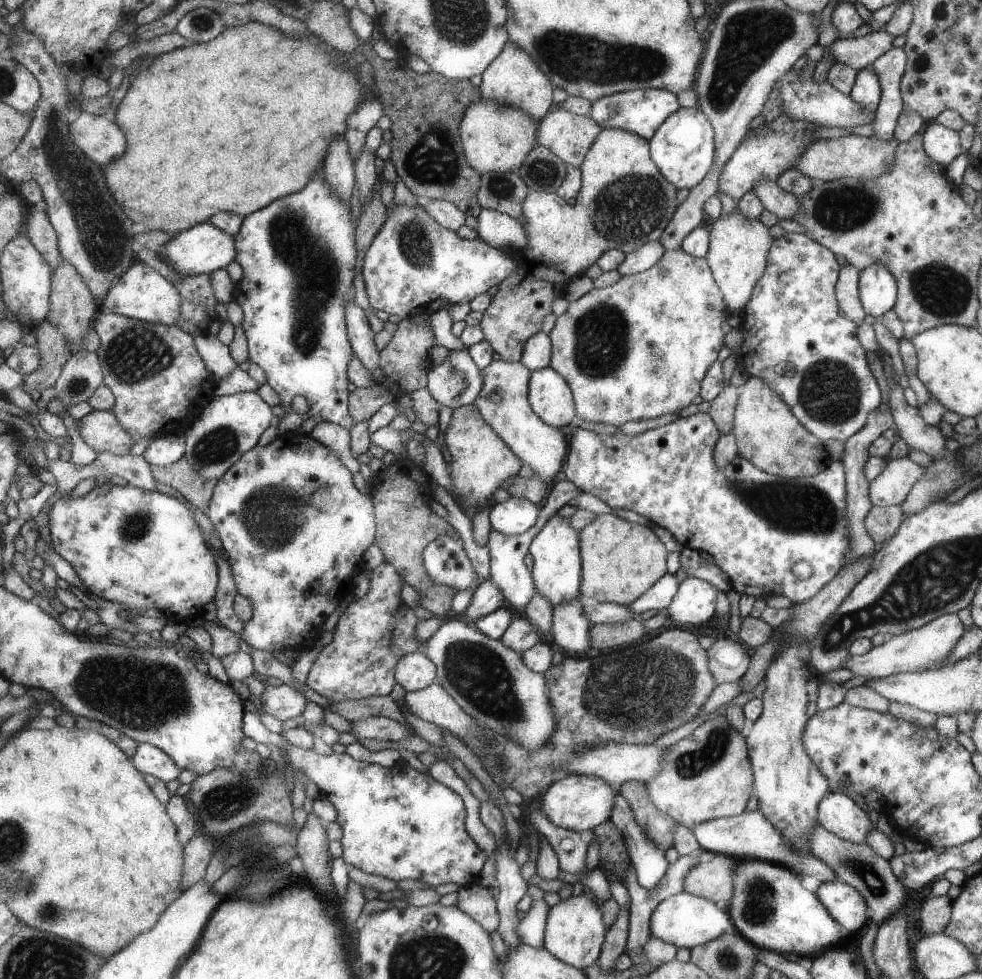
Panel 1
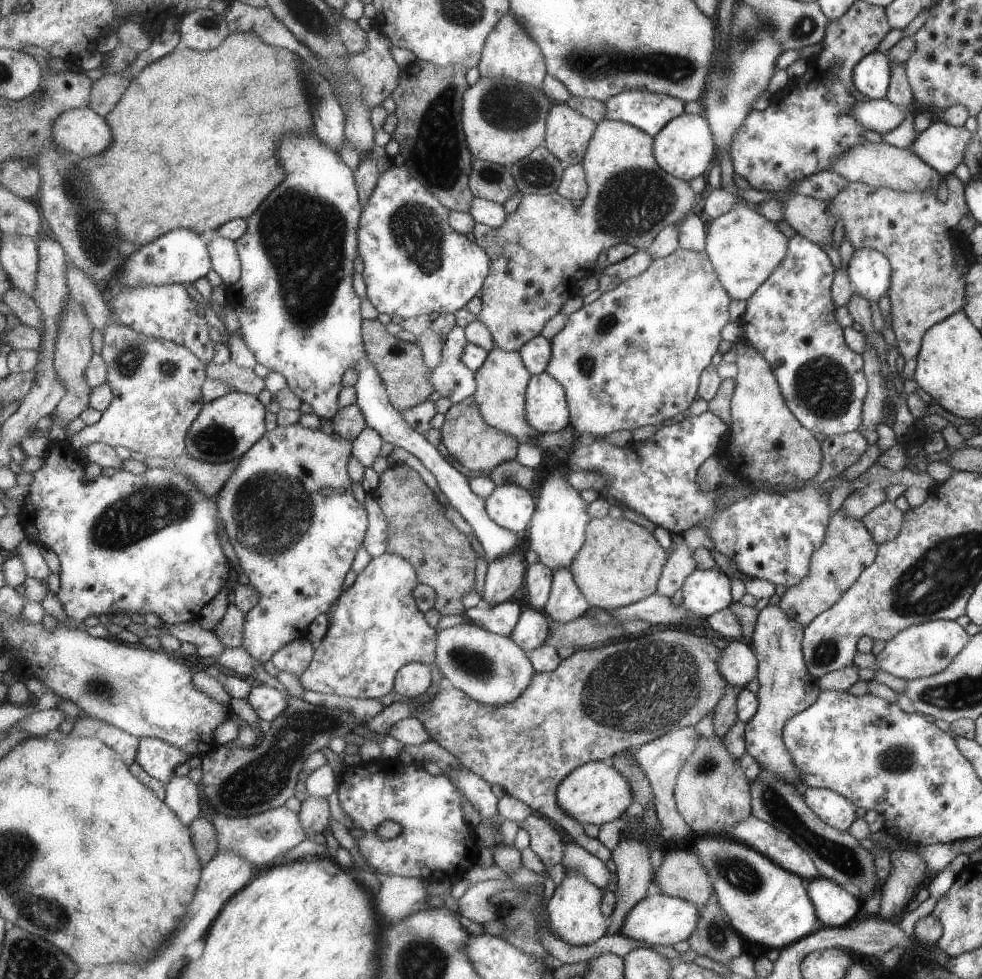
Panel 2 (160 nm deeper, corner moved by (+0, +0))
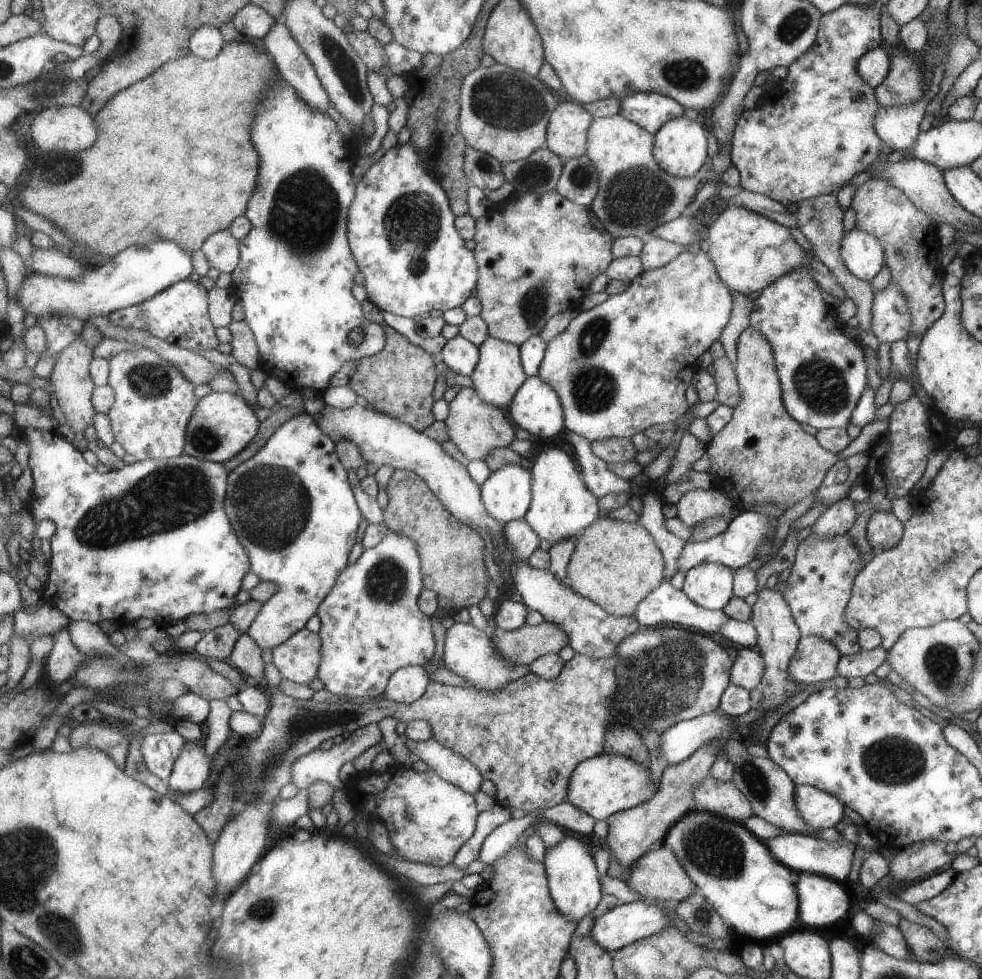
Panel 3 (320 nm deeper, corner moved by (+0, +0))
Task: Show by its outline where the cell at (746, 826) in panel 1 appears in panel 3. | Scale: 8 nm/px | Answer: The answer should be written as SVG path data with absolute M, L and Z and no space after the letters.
M789 833L783 837L768 840L766 843L773 858L787 868L798 873L811 873L828 876L842 882L846 880L851 866L851 858L855 844L841 839L840 841L824 841L796 833Z

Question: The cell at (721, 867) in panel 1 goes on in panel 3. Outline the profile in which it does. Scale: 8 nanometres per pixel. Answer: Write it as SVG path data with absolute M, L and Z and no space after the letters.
M663 844L655 850L649 849L637 860L634 860L623 881L645 900L667 901L671 902L672 905L696 892L693 881L680 865L680 861L676 859L672 849L668 849Z

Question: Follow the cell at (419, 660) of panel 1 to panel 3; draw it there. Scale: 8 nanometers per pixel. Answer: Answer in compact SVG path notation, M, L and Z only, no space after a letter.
M401 667L389 679L384 697L398 703L416 703L430 686L430 674L425 667Z

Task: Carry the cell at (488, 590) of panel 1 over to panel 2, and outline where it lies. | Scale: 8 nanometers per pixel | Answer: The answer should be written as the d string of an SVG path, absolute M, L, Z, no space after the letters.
M523 534L521 547L489 562L484 584L484 605L504 603L526 582L528 564L525 553L531 549L527 534Z

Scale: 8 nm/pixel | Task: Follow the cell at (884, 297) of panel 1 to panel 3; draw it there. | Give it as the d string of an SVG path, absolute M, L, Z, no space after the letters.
M855 226L842 234L840 255L847 270L864 281L870 281L884 264L884 248L880 241Z

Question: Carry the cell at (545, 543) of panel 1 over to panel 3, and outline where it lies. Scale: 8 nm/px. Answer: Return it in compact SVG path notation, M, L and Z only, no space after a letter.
M549 445L541 450L532 466L532 475L534 497L525 517L541 540L547 540L552 545L558 540L575 536L598 517L595 504L598 500L585 488L581 474L575 470L571 458L559 448Z

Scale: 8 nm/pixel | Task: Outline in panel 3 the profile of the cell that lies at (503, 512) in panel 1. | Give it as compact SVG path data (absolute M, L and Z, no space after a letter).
M506 464L495 471L481 486L488 511L503 524L522 519L533 500L533 475L527 468Z

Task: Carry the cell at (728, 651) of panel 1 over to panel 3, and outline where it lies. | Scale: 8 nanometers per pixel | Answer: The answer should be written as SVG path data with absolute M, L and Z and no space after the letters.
M742 647L732 666L731 684L750 691L759 686L764 673L764 662L755 648Z

